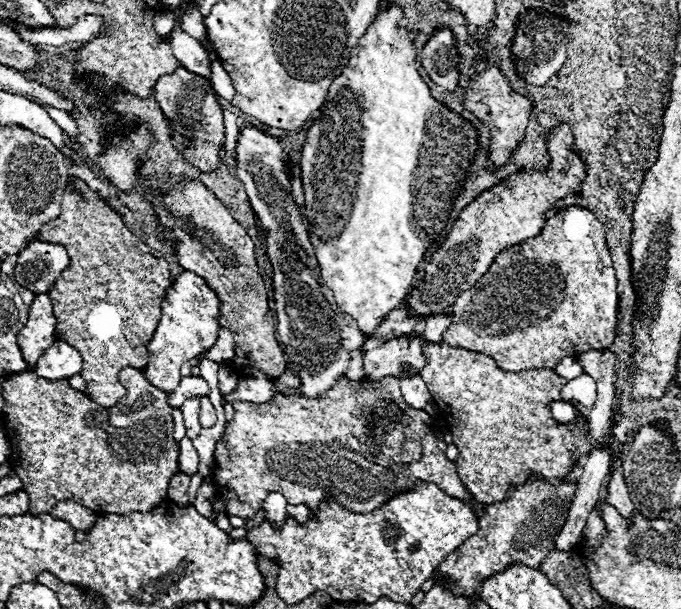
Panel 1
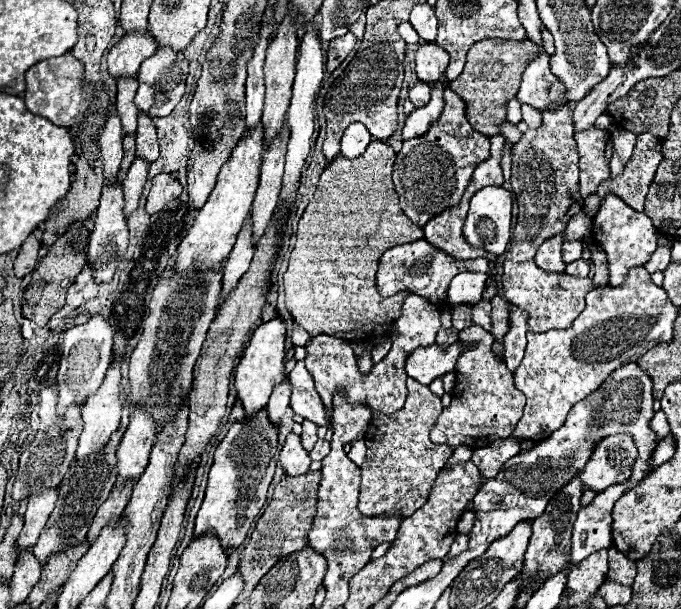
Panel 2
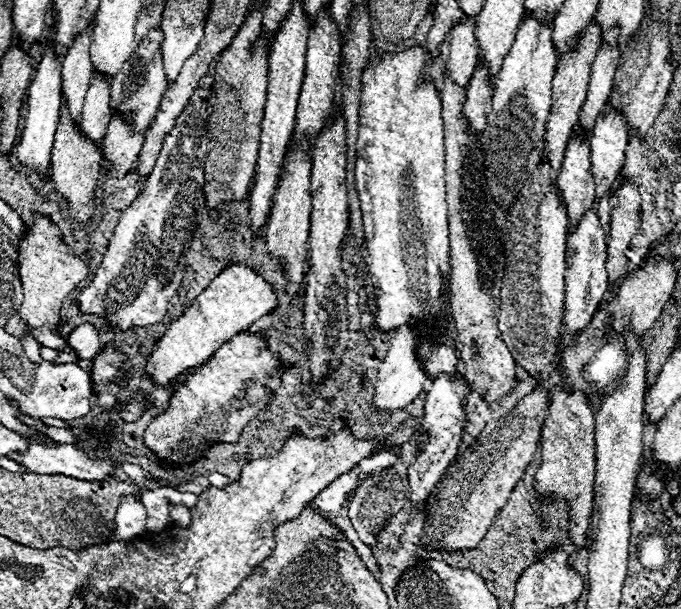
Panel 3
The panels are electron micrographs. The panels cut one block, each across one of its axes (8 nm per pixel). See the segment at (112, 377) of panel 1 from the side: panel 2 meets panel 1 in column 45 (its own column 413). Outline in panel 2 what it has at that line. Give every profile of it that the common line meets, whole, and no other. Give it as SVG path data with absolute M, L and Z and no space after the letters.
M374 140L368 150L360 156L360 158L344 158L344 156L336 156L328 166L326 170L322 172L320 176L320 182L318 182L318 190L314 194L314 198L310 200L310 204L306 206L300 222L298 222L298 230L296 230L296 246L290 254L290 260L288 260L288 270L284 274L284 296L286 296L286 308L288 312L292 314L292 320L296 324L300 324L310 336L316 336L316 334L328 334L328 336L334 336L334 338L340 338L340 340L346 340L346 342L366 342L372 338L372 330L374 326L378 324L386 324L386 322L394 322L396 316L400 316L400 308L402 308L402 302L404 298L408 296L408 292L400 292L396 296L390 296L390 298L382 298L378 294L378 288L376 288L376 270L378 270L378 260L382 258L382 252L388 250L388 248L394 248L396 244L408 244L408 242L416 242L424 236L422 228L418 228L416 224L410 222L410 218L402 212L402 208L398 206L398 196L394 192L394 184L392 184L392 166L394 166L394 160L396 160L396 152L392 150L392 146L388 146L384 140Z

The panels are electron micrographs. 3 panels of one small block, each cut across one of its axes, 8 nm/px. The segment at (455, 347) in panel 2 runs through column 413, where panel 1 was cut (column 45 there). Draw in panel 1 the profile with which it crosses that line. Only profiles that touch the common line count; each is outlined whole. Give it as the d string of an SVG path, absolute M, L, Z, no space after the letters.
M54 342L44 356L40 356L36 374L48 380L60 380L60 378L70 378L82 368L82 356L78 350L64 342Z

